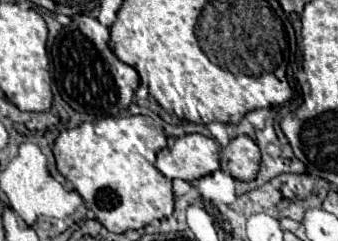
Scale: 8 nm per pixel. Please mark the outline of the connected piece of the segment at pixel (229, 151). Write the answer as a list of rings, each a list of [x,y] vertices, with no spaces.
[[[239,135],[231,139],[231,143],[223,149],[223,157],[227,159],[227,169],[233,179],[253,181],[259,171],[259,147],[247,135]]]

